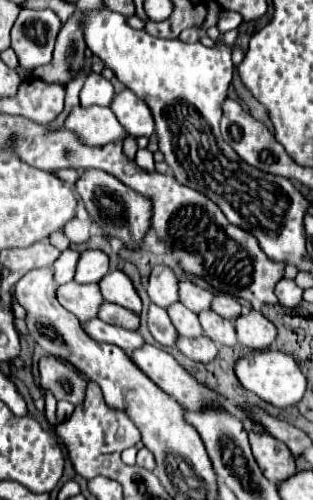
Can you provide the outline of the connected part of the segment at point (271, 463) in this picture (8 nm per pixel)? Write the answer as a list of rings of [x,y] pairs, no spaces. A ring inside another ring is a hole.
[[[251,434],[249,442],[259,468],[273,484],[281,484],[297,472],[295,456],[271,434]]]

